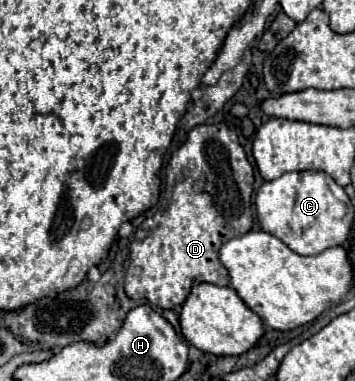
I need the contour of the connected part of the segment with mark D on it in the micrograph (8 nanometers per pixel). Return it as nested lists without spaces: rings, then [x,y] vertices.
[[[224,123],[198,125],[188,133],[186,143],[176,149],[166,167],[166,199],[154,215],[152,227],[140,227],[134,233],[134,241],[130,245],[130,267],[126,271],[124,289],[126,295],[134,301],[144,299],[160,309],[178,309],[190,293],[194,283],[212,283],[212,285],[228,285],[228,271],[218,261],[218,249],[224,241],[244,235],[252,227],[252,183],[254,173],[252,165],[246,159],[244,149],[236,143],[238,135]]]

